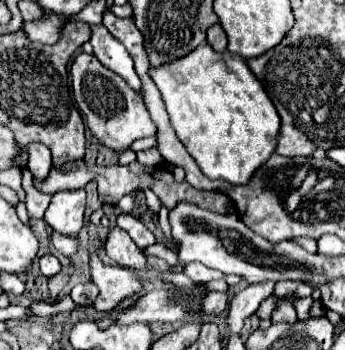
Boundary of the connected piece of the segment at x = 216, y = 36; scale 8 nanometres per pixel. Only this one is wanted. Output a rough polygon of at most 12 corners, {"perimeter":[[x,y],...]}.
{"perimeter":[[215,23],[207,29],[207,43],[219,53],[227,49],[227,35]]}

